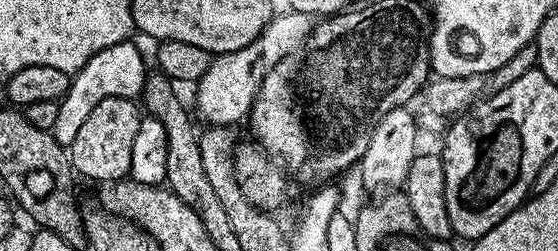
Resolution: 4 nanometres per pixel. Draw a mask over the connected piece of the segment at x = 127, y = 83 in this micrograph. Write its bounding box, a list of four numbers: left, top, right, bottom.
[52,40,148,148]

